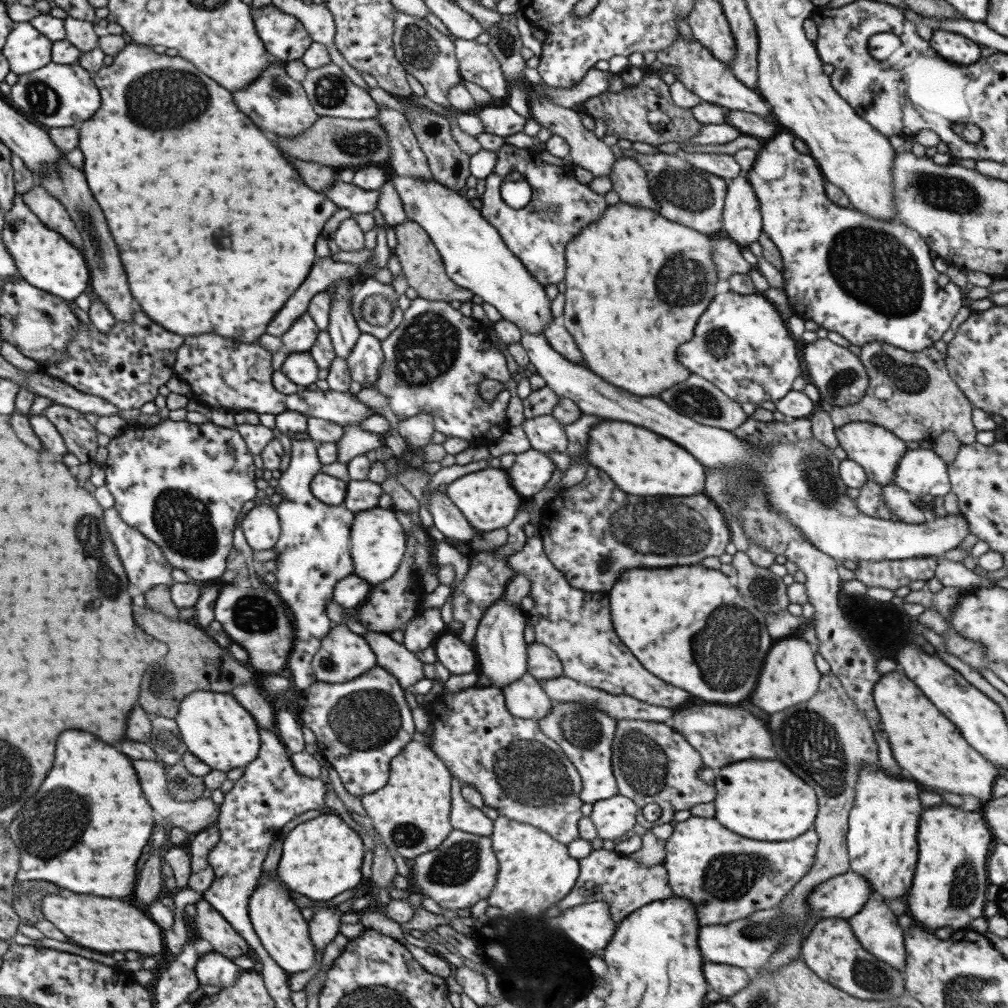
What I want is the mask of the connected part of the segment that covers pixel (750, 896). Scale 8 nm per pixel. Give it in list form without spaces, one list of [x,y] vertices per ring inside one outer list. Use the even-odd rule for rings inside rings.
[[[691,816],[686,821],[674,823],[673,833],[665,842],[663,864],[667,871],[668,884],[675,896],[693,902],[699,926],[723,925],[780,904],[781,900],[814,866],[818,841],[816,830],[812,828],[794,840],[758,842],[726,830],[714,818]]]

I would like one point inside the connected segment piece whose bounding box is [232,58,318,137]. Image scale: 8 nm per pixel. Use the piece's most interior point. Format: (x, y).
(276, 102)

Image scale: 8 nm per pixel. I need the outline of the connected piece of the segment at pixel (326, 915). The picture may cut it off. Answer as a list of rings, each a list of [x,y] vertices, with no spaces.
[[[324,907],[318,910],[309,921],[309,935],[316,951],[325,950],[339,933],[340,916],[343,913],[335,907]]]

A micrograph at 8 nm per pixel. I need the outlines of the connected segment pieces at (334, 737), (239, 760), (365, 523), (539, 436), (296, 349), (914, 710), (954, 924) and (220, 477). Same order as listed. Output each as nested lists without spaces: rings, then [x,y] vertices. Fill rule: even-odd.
[[[376,666],[350,682],[330,684],[316,681],[299,693],[293,712],[299,723],[315,735],[319,754],[331,764],[346,790],[362,797],[382,789],[389,779],[390,761],[403,751],[416,733],[413,714],[398,679],[385,668]]]
[[[199,690],[185,696],[175,722],[187,750],[214,770],[228,772],[250,764],[260,748],[259,726],[252,715],[230,693]]]
[[[382,507],[355,513],[349,538],[350,554],[354,563],[353,574],[367,580],[370,585],[380,585],[396,574],[407,550],[407,533],[396,519],[396,510]]]
[[[553,415],[538,416],[525,419],[521,424],[531,448],[543,453],[564,453],[569,440],[562,425]]]
[[[308,311],[281,336],[284,350],[290,353],[308,352],[317,339],[319,328]]]
[[[900,669],[880,677],[873,688],[873,699],[894,758],[914,780],[944,792],[971,794],[983,803],[992,798],[994,781],[1002,775],[1002,770],[976,754],[976,750],[960,736],[956,726],[936,710],[936,706],[918,690],[916,683]]]
[[[948,804],[932,806],[920,814],[918,824],[918,862],[912,886],[903,899],[907,904],[908,914],[914,916],[914,923],[922,922],[920,926],[938,929],[950,926],[955,931],[965,928],[972,920],[984,916],[984,904],[987,904],[987,890],[990,885],[987,873],[987,859],[989,858],[994,838],[982,810],[964,811]]]
[[[168,418],[153,427],[127,427],[111,439],[107,449],[108,458],[100,467],[106,475],[104,484],[115,500],[113,507],[122,520],[155,542],[172,568],[184,570],[198,583],[219,580],[227,570],[236,518],[260,494],[256,488],[253,454],[237,429],[217,426],[211,420],[193,424]]]

